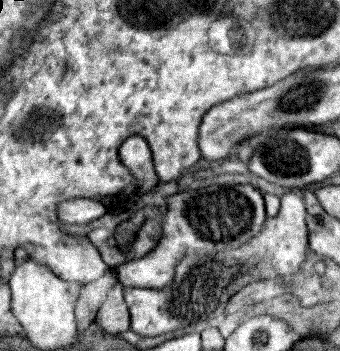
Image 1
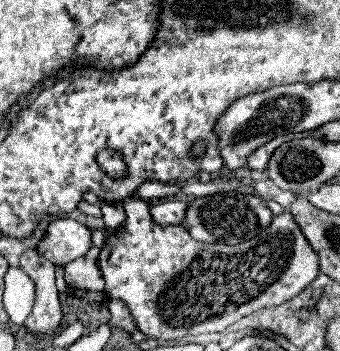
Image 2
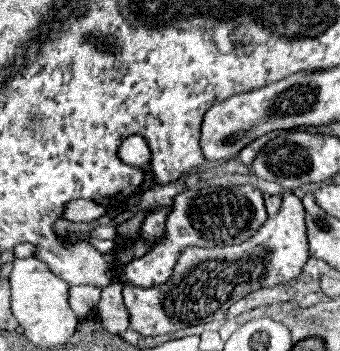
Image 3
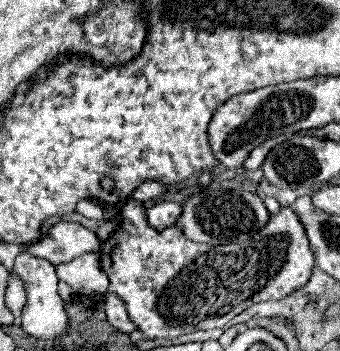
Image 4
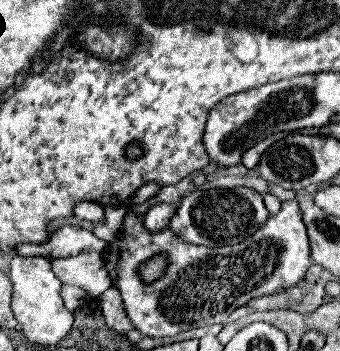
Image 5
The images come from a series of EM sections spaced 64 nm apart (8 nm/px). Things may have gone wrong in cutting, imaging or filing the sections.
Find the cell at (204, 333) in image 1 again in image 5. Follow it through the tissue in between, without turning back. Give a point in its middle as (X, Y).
(210, 349)

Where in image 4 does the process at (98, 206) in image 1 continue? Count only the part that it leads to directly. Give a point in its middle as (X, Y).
(89, 209)

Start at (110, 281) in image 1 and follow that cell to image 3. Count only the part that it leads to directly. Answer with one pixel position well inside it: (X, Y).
(84, 300)

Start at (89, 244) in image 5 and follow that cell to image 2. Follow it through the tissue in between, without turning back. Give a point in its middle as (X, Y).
(66, 241)

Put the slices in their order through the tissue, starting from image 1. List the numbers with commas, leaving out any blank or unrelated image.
1, 3, 5, 4, 2

